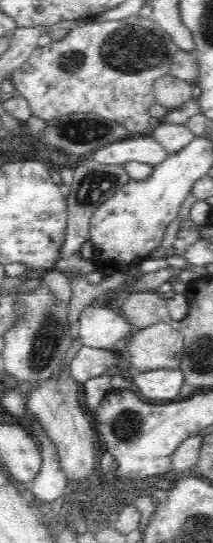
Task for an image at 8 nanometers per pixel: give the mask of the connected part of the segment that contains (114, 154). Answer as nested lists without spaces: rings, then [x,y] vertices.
[[[149,134],[101,147],[91,153],[90,159],[103,165],[125,165],[131,161],[141,164],[159,165],[167,159],[167,151]]]

